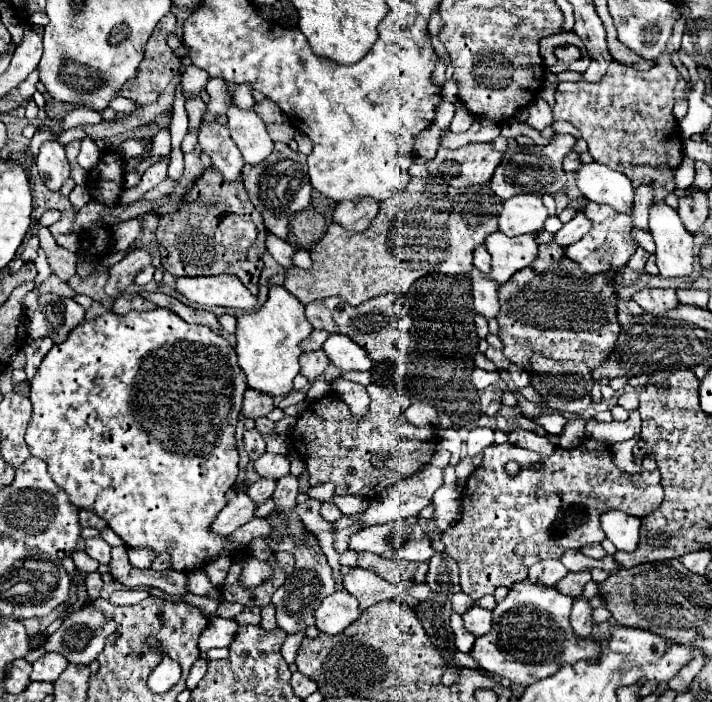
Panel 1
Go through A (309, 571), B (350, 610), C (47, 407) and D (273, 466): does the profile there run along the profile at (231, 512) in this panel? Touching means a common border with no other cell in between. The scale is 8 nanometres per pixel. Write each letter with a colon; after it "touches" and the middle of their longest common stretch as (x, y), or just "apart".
A: apart
B: apart
C: touches (215, 520)
D: apart

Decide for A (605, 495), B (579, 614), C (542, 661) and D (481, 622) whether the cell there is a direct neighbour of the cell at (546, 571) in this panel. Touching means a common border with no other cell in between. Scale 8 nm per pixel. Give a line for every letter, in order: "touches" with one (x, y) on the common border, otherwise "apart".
A: touches (541, 561)
B: apart
C: touches (540, 582)
D: apart

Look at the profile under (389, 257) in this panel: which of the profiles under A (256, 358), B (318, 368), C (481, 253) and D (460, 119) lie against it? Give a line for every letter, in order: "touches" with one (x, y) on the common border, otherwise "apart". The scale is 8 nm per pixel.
A: touches (293, 294)
B: apart
C: touches (473, 254)
D: apart

